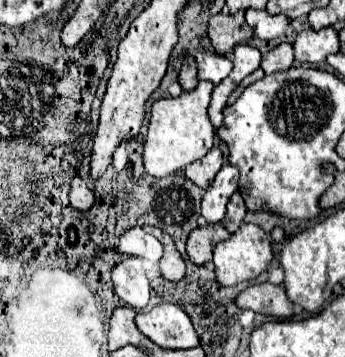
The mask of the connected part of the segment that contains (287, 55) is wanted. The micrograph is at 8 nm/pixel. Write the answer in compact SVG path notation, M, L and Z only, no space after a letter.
M283 42L283 44L275 46L273 50L269 50L269 52L263 56L261 68L263 68L265 74L273 74L273 72L277 72L277 70L287 70L287 68L291 68L293 62L295 62L295 58L293 58L293 48L291 48L291 44Z

